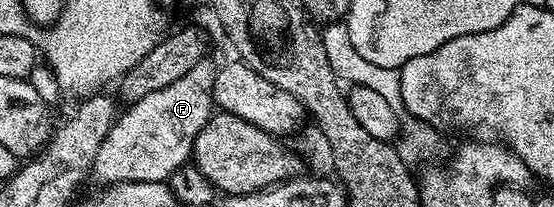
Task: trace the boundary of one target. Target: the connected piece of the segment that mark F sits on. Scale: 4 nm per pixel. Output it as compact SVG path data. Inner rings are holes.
M199 61L181 79L163 87L163 91L143 95L139 103L128 106L118 116L101 140L99 155L95 155L93 160L92 176L97 176L102 186L128 181L168 182L170 175L192 158L193 143L215 112L213 84L217 69L210 61Z

